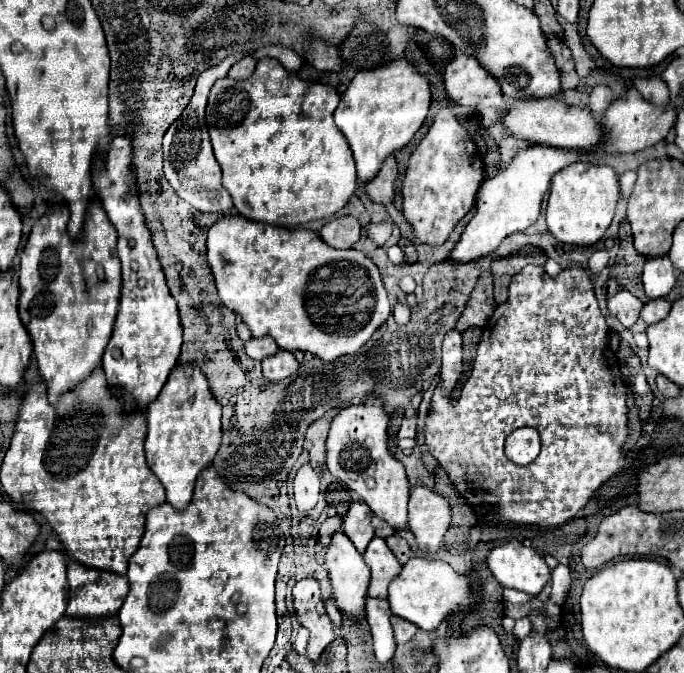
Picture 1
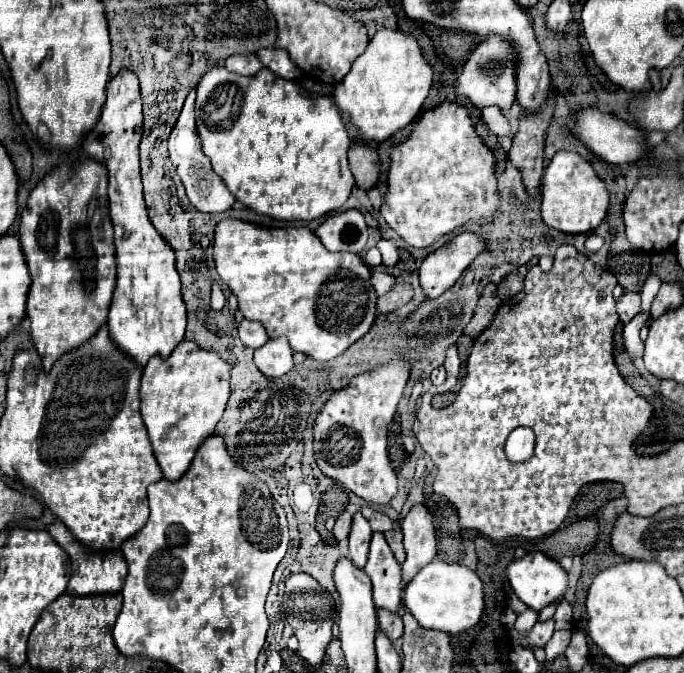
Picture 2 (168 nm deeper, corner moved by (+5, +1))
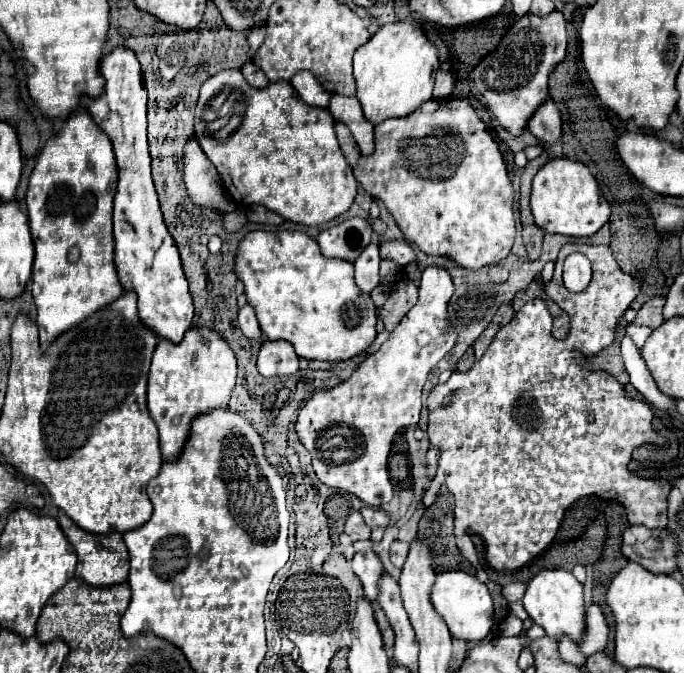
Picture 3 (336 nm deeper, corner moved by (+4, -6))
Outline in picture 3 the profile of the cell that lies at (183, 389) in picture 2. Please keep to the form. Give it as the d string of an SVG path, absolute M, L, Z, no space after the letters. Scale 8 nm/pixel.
M191 327L179 343L159 339L149 371L147 405L151 417L157 423L161 437L161 453L165 459L171 461L179 457L193 417L229 401L235 377L237 357L229 343L215 329Z

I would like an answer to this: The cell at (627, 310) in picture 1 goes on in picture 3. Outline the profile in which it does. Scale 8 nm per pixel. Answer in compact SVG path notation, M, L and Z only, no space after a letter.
M653 297L649 299L641 311L637 313L635 317L635 323L637 325L647 325L651 329L657 329L665 319L663 319L663 305L665 305L665 299L663 297Z

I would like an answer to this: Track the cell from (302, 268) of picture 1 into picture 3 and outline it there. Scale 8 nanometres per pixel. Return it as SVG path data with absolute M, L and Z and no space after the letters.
M251 231L247 233L247 237L239 243L239 251L237 251L237 259L235 259L235 269L237 269L237 277L245 283L245 295L247 295L247 301L255 307L255 313L257 313L257 321L261 325L261 331L267 339L275 341L275 339L285 339L289 341L293 347L295 347L295 353L303 359L315 359L315 361L347 361L347 359L353 359L361 353L365 353L371 343L375 341L377 337L377 329L375 329L375 323L377 323L377 317L375 317L375 305L371 301L369 295L361 293L353 281L353 265L349 261L335 261L335 259L325 259L319 251L319 245L315 239L307 237L305 233L299 233L299 231L281 231L281 233L271 233L271 231Z

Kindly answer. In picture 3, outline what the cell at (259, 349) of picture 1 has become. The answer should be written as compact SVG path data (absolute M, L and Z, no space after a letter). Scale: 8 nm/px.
M245 303L239 309L239 327L241 327L241 331L245 333L247 339L251 339L251 341L263 341L261 329L259 329L259 323L257 323L257 317L255 317L255 309L249 303Z

